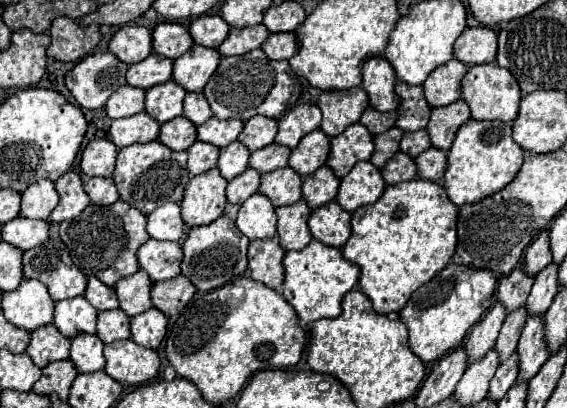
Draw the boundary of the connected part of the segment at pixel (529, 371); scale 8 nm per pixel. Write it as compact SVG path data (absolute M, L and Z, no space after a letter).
M527 319L527 325L521 333L519 345L519 381L529 381L537 375L541 365L547 361L549 351L547 343L543 343L543 319Z

